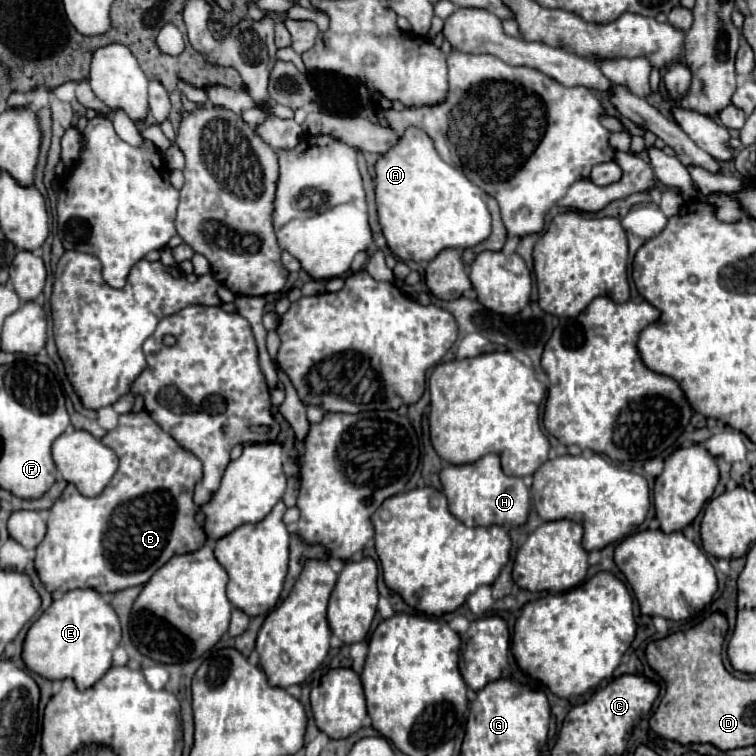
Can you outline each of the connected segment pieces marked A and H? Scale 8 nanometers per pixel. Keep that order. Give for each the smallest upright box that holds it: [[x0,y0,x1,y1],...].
[[375,128,491,260],[441,454,529,526]]

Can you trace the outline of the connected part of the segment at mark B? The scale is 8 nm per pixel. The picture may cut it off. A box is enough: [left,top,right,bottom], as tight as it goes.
[35,410,207,594]

